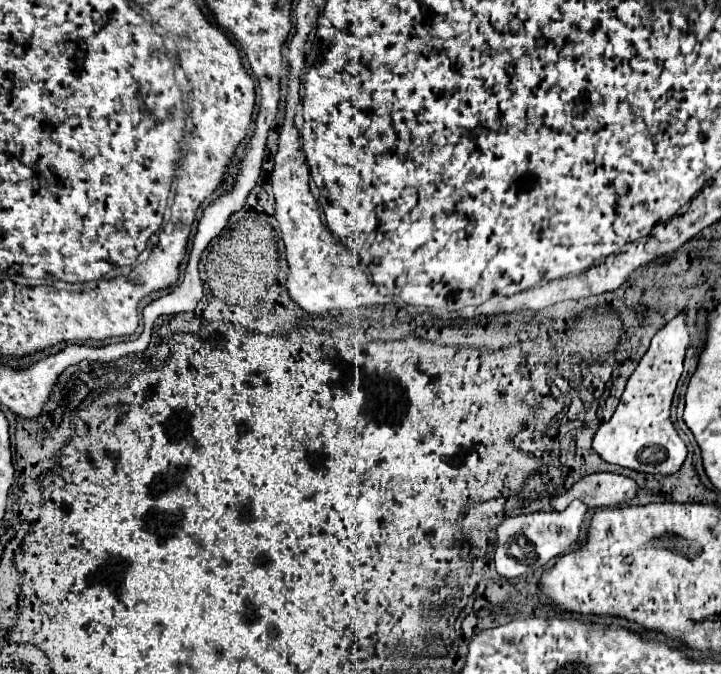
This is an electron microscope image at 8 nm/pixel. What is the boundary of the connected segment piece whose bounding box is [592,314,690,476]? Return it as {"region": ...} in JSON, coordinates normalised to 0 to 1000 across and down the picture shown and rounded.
{"region":[[[946,466],[932,472],[904,501],[899,522],[893,525],[893,531],[888,534],[885,546],[868,570],[868,579],[860,591],[852,617],[843,626],[838,626],[824,644],[821,665],[835,682],[896,703],[926,706],[943,697],[954,668],[929,623],[929,602],[940,561],[946,558],[946,534],[954,510],[957,501]]]}

